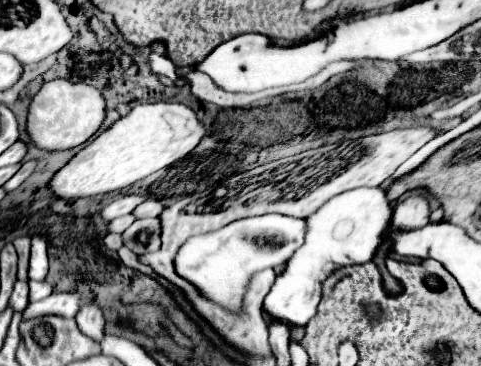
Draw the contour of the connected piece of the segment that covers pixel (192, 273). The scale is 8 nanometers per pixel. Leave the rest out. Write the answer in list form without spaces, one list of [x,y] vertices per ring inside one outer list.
[[[265,214],[231,222],[217,232],[187,240],[175,258],[177,274],[193,282],[213,302],[237,312],[241,308],[241,296],[251,274],[263,268],[277,268],[285,264],[287,258],[291,258],[291,254],[303,244],[305,230],[307,220],[283,214]]]

